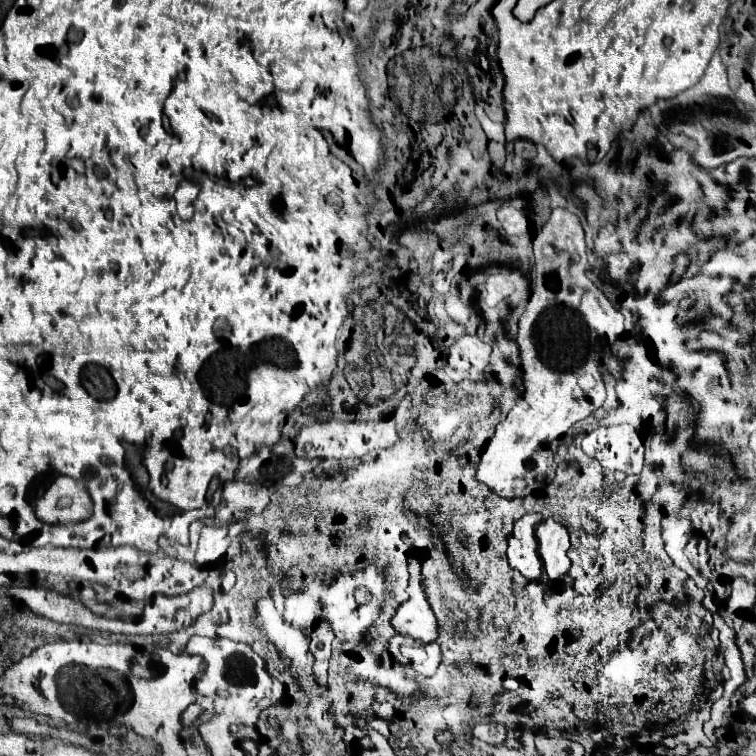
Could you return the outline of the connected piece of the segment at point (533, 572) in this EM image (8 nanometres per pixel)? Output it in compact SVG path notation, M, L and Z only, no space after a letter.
M526 514L514 524L508 536L508 562L528 580L538 580L542 576L540 556L536 552L536 526L544 520L542 514Z

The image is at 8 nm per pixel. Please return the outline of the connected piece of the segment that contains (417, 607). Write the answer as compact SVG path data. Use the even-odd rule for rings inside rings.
M410 558L410 572L412 572L412 580L408 586L410 598L398 606L390 624L394 626L394 630L398 634L412 636L412 638L428 644L428 642L436 640L438 624L436 624L434 612L432 612L432 608L426 602L426 596L422 592L420 562L416 558Z

